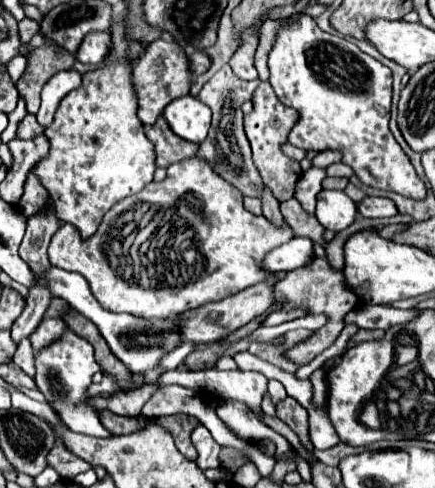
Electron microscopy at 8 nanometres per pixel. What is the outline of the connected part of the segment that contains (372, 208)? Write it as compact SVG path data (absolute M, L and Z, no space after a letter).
M364 197L360 203L366 203L366 217L368 219L392 217L398 213L396 205L386 197Z

